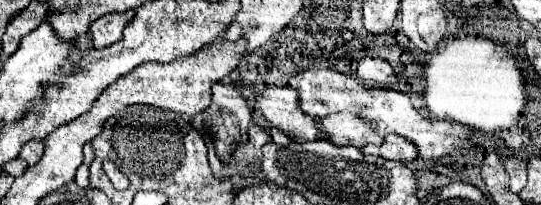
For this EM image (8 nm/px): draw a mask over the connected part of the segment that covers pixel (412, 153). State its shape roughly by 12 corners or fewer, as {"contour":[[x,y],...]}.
{"contour":[[388,135],[380,147],[364,149],[374,155],[402,161],[414,161],[418,149],[400,135]]}

